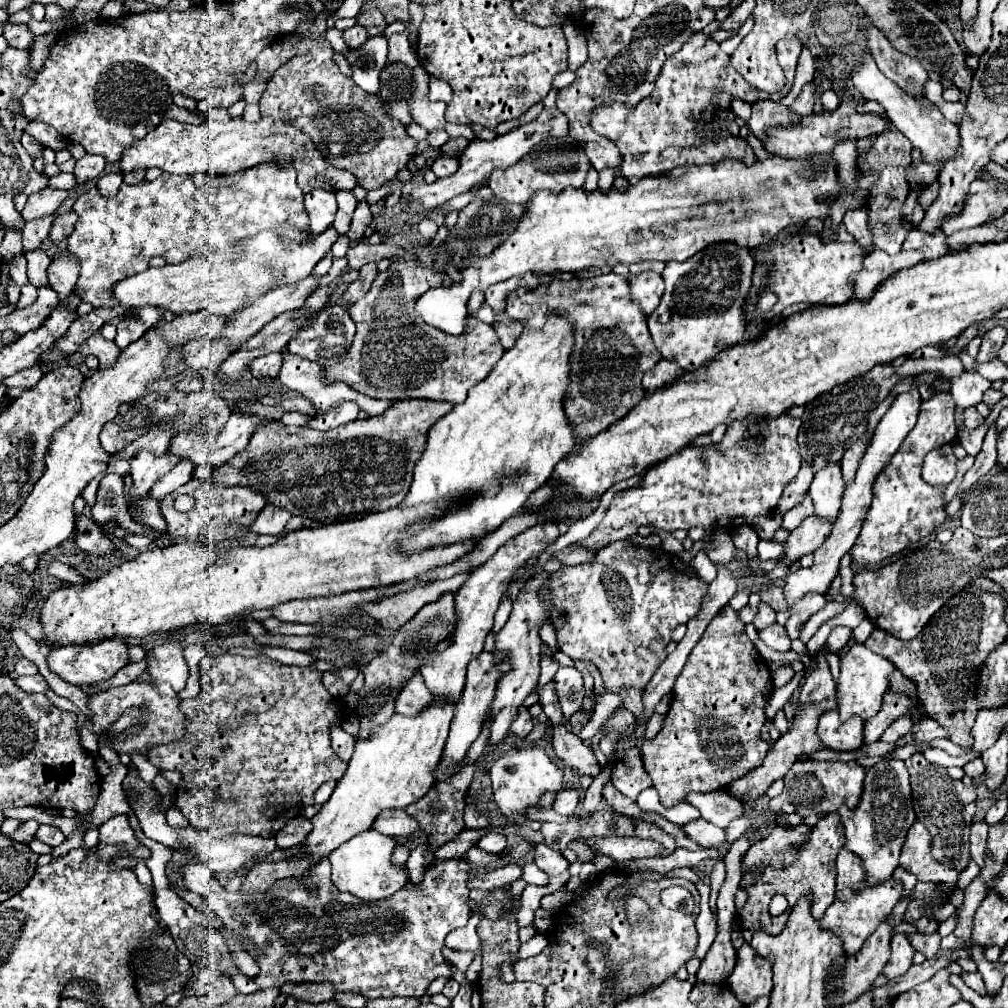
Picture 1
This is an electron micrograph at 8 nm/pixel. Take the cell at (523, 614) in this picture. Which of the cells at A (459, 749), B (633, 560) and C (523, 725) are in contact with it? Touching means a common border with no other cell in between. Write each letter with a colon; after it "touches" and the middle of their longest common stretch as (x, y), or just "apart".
A: touches (499, 680)
B: touches (542, 599)
C: touches (515, 718)

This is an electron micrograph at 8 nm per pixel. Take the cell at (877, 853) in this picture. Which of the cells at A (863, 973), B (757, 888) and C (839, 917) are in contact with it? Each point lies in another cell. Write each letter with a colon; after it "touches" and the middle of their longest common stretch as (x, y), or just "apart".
A: apart
B: touches (843, 827)
C: touches (864, 868)

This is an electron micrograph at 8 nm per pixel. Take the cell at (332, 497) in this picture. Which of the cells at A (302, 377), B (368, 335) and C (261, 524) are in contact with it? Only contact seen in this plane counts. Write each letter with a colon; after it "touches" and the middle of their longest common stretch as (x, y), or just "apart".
A: touches (383, 412)
B: touches (425, 398)
C: touches (281, 507)

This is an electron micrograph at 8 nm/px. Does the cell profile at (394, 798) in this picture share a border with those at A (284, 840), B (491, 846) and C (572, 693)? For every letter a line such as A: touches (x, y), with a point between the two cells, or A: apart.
A: touches (309, 832)
B: apart
C: apart

